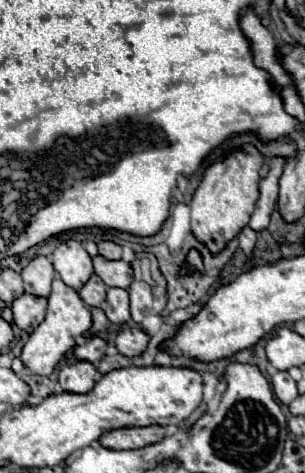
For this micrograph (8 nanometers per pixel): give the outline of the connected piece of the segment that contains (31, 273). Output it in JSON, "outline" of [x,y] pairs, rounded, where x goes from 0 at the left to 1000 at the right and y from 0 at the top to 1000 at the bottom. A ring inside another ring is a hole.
{"outline":[[[121,539],[95,552],[95,560],[69,573],[69,586],[82,594],[82,615],[128,628],[161,628],[167,619],[167,594],[174,594],[180,569],[161,543]]]}

